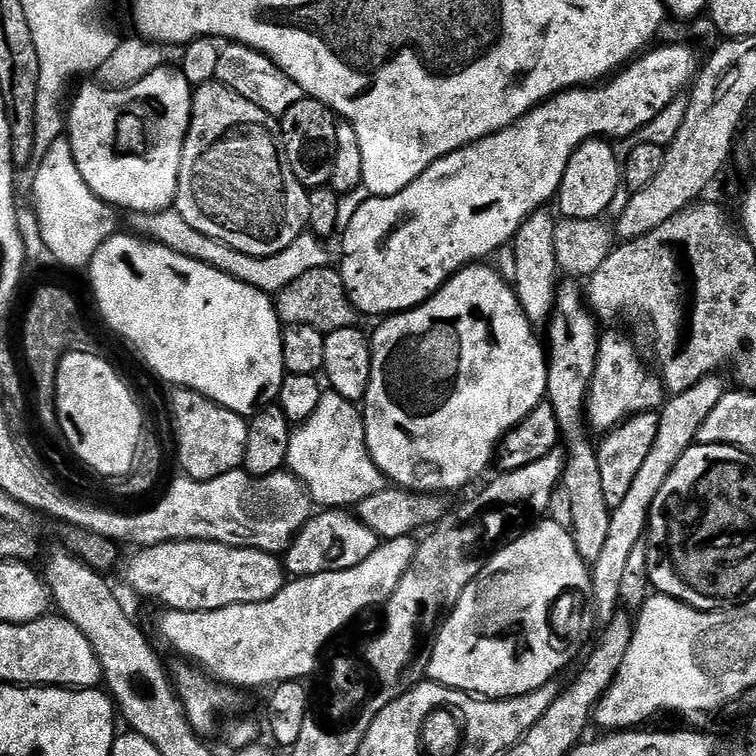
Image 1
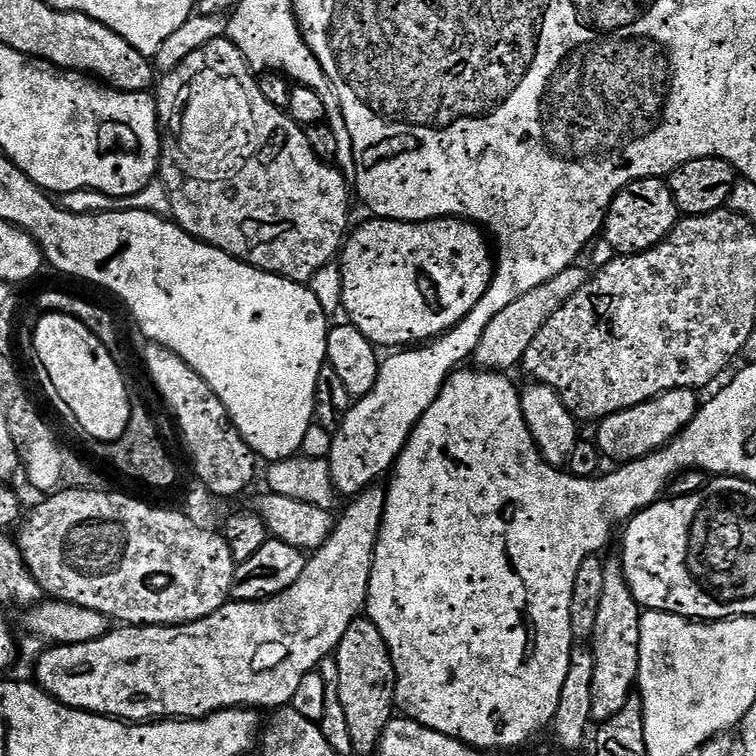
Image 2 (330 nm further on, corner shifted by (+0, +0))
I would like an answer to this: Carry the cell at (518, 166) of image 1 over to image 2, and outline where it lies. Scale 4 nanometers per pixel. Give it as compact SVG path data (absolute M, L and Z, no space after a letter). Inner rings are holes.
M372 218L369 221L369 224L362 225L357 232L355 229L347 237L342 249L342 259L339 261L339 266L342 282L344 283L344 289L342 290L342 298L344 299L343 315L348 315L345 316L347 323L354 325L362 334L366 334L366 338L371 344L377 345L381 349L388 348L384 350L403 350L413 342L431 342L437 336L443 336L451 328L456 327L458 322L462 322L462 318L469 316L478 306L480 299L487 294L488 285L492 283L494 256L490 251L489 237L477 225L455 218L427 220L425 224L407 224L401 220L381 220L379 218Z

